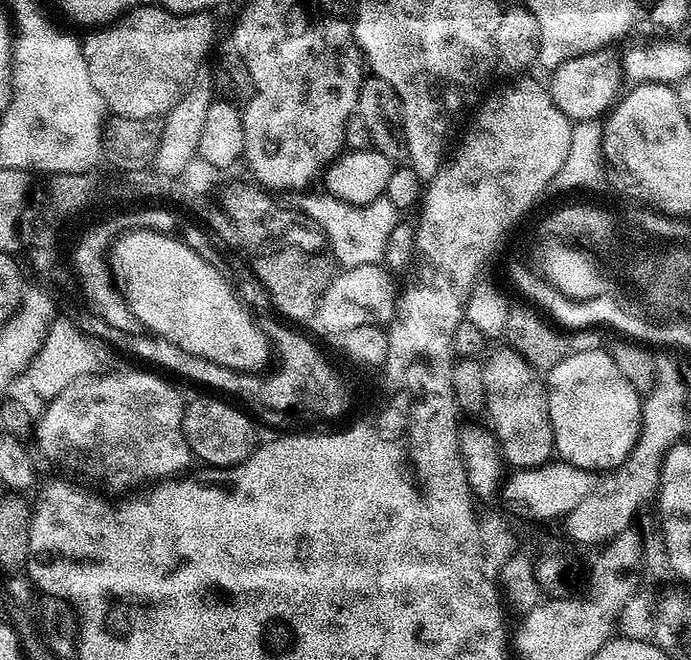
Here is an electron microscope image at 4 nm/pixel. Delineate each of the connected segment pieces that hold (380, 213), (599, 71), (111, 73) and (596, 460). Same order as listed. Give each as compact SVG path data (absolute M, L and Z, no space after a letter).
M300 192L295 196L295 209L305 219L324 233L337 263L344 268L358 268L362 265L380 264L389 244L394 226L400 222L400 213L389 199L380 197L365 206L342 203L328 193Z
M612 46L570 58L570 62L562 62L562 66L551 69L550 76L552 81L547 81L546 87L552 94L552 101L573 122L599 121L620 99L624 88L617 49Z
M148 2L141 3L139 8L132 8L125 12L123 16L111 21L107 26L97 27L87 37L83 37L84 57L86 58L86 70L90 70L90 83L94 85L94 90L102 94L102 102L105 109L112 116L121 116L122 118L146 118L154 120L168 115L168 111L183 98L184 93L189 91L192 79L196 76L196 71L200 68L200 63L208 56L208 51L212 48L212 39L216 36L216 24L211 20L208 12L172 12L170 9L160 7L159 3Z
M598 347L586 350L582 354L574 354L574 358L566 358L566 362L560 362L558 366L547 369L546 387L550 422L556 443L555 455L565 464L589 470L597 470L596 468L613 470L619 467L639 438L641 397L634 390L634 386L626 382L626 374L618 370L611 351Z

